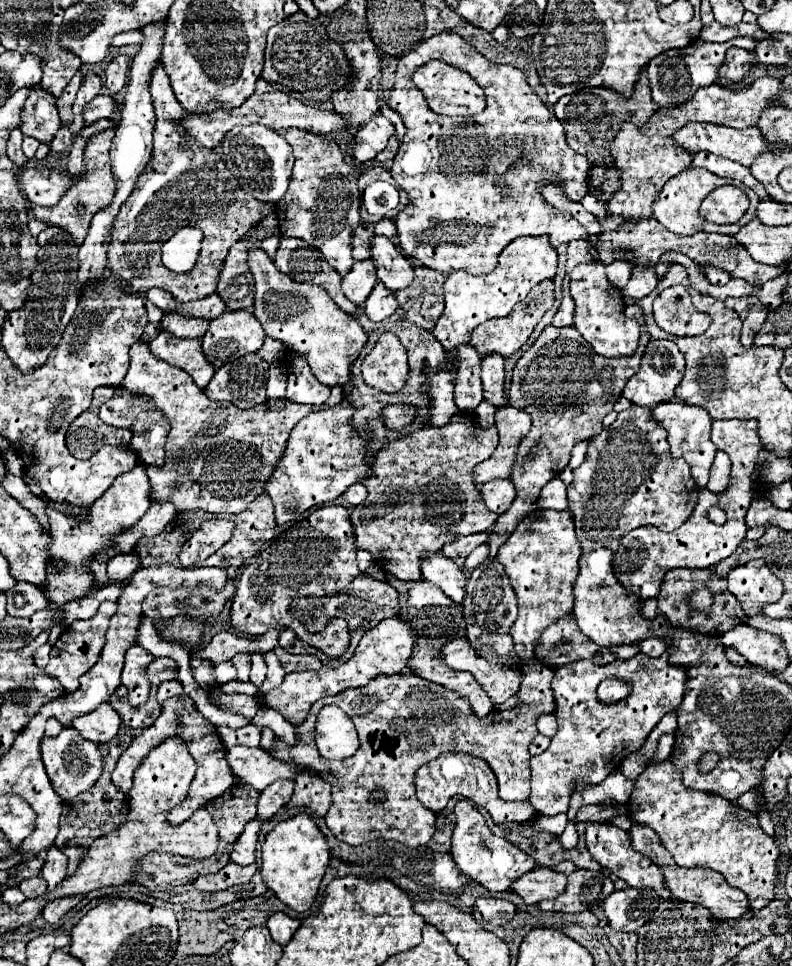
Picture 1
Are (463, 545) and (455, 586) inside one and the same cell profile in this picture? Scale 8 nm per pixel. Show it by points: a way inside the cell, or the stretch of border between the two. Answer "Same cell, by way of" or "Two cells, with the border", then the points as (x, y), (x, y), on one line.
Two cells, with the border (441, 552), (446, 557), (453, 559), (459, 565), (459, 568), (464, 568)

